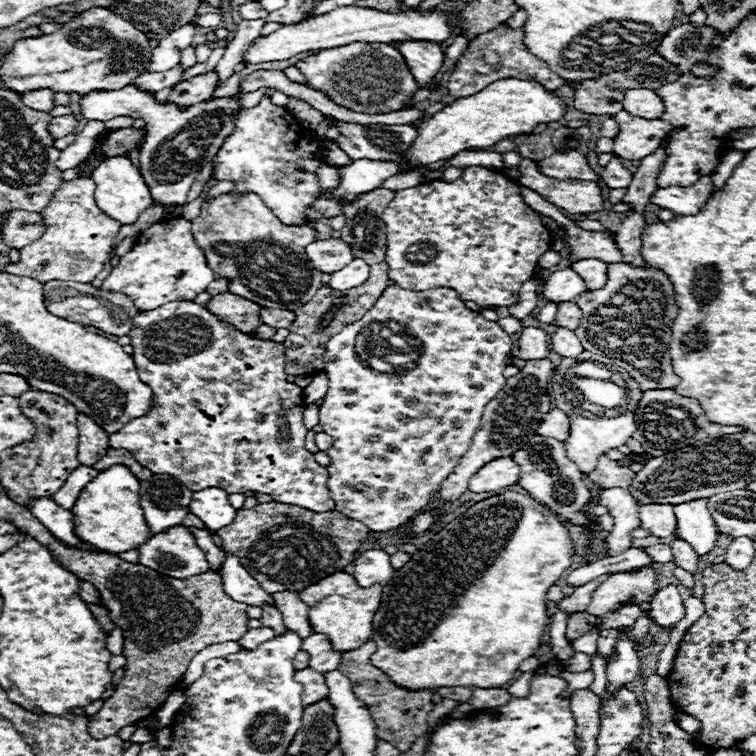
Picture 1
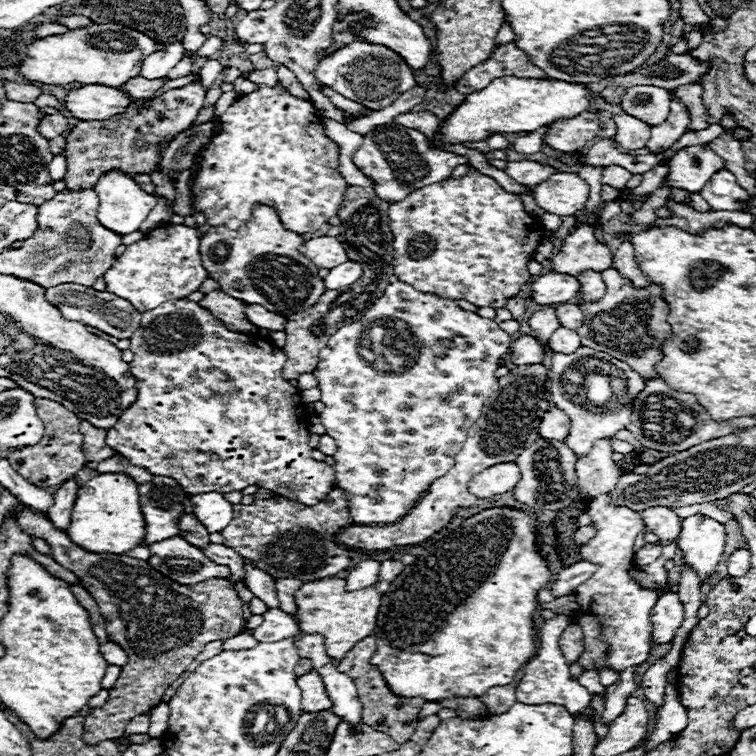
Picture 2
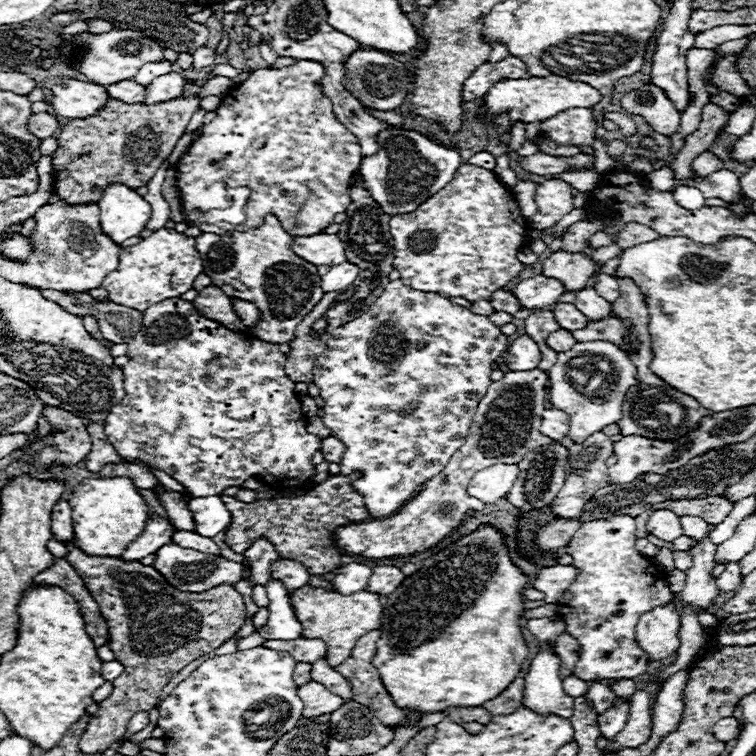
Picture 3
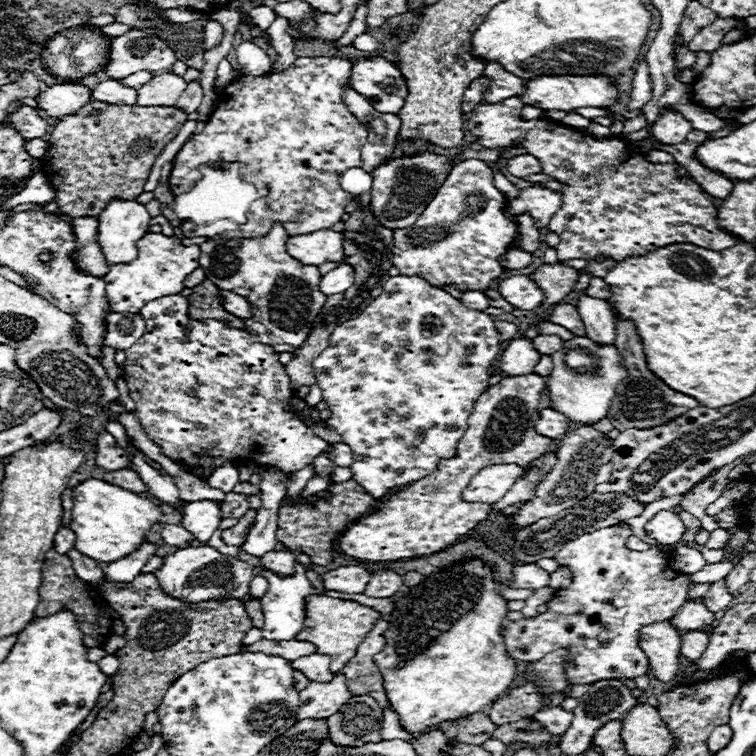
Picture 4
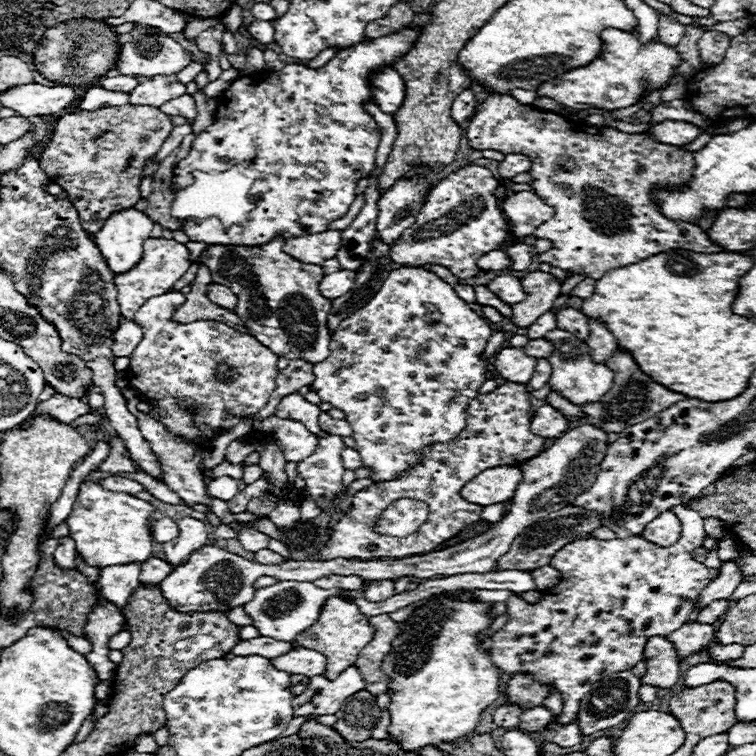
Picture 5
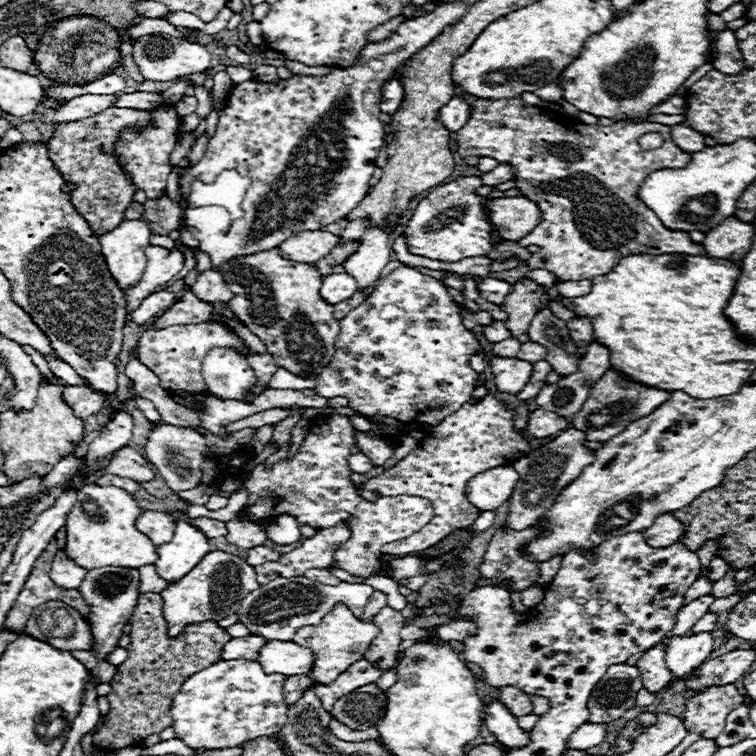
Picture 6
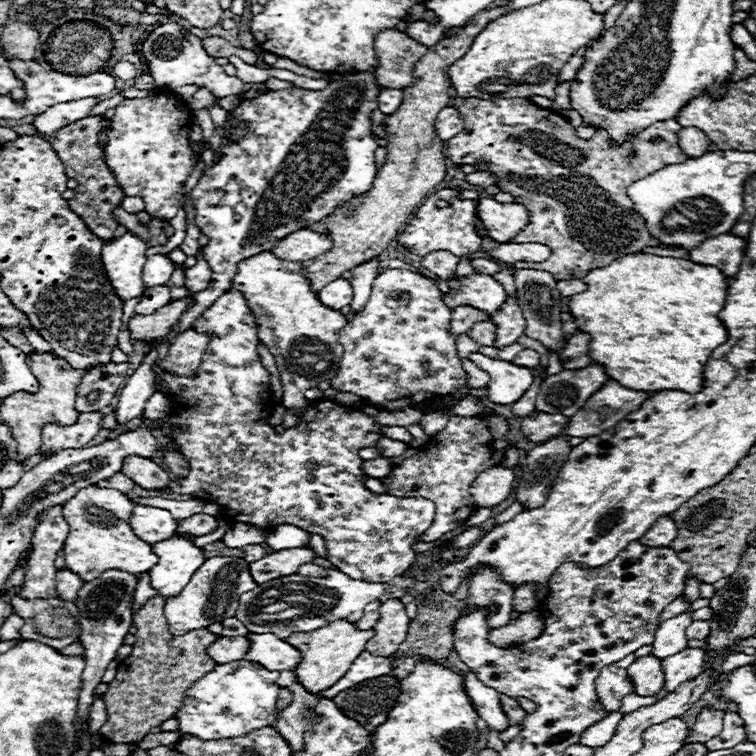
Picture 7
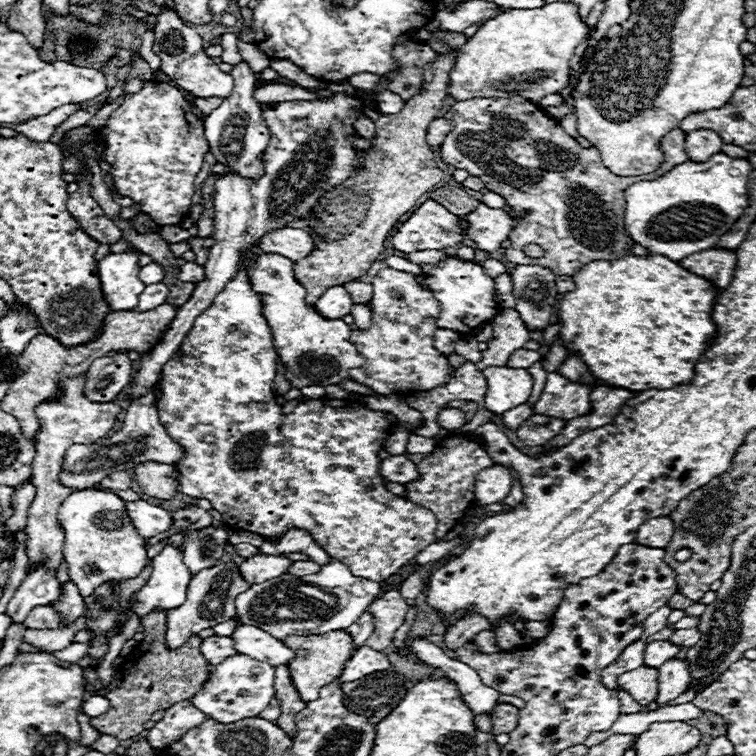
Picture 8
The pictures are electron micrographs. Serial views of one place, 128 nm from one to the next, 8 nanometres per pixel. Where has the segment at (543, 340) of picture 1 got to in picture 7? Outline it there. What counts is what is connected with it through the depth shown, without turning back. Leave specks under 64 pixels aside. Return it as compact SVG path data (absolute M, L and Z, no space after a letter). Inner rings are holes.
M472 352L468 356L478 368L488 372L488 400L494 404L514 404L534 382L534 374L530 368L514 366L512 362L492 360L480 352Z

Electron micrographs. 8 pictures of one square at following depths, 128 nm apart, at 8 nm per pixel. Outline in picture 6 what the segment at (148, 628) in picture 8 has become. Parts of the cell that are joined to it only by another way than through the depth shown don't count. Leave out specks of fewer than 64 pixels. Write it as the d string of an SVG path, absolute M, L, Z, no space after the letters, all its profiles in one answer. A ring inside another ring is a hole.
M154 592L138 596L138 604L130 618L130 626L132 626L130 628L132 642L126 648L128 660L116 668L116 674L110 682L112 690L108 694L110 712L106 714L106 722L104 722L102 730L98 734L94 734L94 746L104 748L104 750L120 750L120 748L128 748L128 746L138 746L146 736L158 734L164 728L172 726L170 706L172 706L172 698L176 696L176 690L180 690L180 686L186 682L186 678L196 674L196 670L204 670L204 668L212 666L212 662L218 662L222 646L230 640L226 630L220 628L216 622L190 624L180 636L170 638L168 622L162 616L162 596L154 594Z

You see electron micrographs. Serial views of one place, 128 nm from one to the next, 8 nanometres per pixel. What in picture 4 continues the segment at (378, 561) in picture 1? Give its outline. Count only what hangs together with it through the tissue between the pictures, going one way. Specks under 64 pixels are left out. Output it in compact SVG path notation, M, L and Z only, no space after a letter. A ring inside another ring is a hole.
M340 566L322 574L322 584L326 590L336 590L342 594L360 594L370 582L370 576L372 574L368 574L368 570L362 566Z

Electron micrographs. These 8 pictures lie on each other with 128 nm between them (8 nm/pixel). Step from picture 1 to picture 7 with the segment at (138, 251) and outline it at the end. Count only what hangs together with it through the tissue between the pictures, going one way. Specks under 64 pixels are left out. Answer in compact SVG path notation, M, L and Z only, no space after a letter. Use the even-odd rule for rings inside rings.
M162 254L148 256L148 262L146 262L144 274L142 274L142 282L146 288L164 286L170 280L172 272L174 272L174 262L168 256L162 256Z

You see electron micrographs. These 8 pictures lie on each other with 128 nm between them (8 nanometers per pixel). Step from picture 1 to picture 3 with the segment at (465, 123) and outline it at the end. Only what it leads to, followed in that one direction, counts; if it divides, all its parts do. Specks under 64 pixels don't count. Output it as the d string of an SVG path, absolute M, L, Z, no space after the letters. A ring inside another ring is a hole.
M550 74L546 78L538 78L538 76L530 76L524 80L502 80L496 82L496 86L490 88L490 92L484 96L484 106L480 108L482 116L490 118L492 114L500 114L504 110L510 112L510 120L522 120L522 122L538 122L538 120L548 120L564 110L570 108L592 108L594 104L598 104L602 100L602 94L586 84L586 82L576 82L576 80L568 80L564 76L556 76Z

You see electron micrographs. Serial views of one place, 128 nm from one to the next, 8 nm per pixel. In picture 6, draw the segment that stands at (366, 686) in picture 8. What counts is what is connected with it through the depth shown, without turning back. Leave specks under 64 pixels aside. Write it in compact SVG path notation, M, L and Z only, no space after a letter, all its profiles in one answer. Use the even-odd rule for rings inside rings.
M372 682L352 690L336 702L330 714L352 730L366 730L378 724L384 718L388 706L386 694Z

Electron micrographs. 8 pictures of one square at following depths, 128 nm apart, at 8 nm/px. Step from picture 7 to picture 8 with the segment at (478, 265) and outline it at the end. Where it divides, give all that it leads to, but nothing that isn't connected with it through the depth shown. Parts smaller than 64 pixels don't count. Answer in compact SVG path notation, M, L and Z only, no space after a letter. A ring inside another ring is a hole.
M486 260L486 262L482 262L482 268L484 268L484 272L486 272L490 278L498 278L500 274L506 272L504 264L498 262L498 260Z

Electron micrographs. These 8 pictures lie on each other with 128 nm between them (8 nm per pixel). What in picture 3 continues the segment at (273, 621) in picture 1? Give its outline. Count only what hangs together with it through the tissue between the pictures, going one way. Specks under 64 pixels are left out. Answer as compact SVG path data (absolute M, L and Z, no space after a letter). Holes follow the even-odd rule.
M258 538L244 556L252 564L252 584L266 584L270 580L270 564L278 558L272 542L268 538Z

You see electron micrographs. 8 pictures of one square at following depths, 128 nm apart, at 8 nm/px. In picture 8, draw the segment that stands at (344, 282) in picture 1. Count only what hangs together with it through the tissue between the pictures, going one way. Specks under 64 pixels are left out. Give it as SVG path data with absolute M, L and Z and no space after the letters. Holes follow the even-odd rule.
M334 286L334 288L326 290L320 296L320 300L316 302L316 310L324 318L344 318L352 312L352 306L354 306L354 302L344 286Z

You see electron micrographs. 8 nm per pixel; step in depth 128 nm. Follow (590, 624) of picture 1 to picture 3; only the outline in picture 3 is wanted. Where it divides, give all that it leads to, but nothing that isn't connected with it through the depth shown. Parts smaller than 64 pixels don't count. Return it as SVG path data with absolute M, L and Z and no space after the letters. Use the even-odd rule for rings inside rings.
M560 634L560 638L556 638L554 654L560 658L560 678L562 680L572 674L572 668L578 660L578 648L580 644L570 634Z

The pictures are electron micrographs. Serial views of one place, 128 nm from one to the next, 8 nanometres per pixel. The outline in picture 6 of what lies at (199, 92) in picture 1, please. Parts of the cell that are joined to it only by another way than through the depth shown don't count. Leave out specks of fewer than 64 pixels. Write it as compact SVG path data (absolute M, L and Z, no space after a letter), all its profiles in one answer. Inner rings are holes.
M106 108L100 114L82 118L76 122L64 122L56 126L52 138L48 140L48 154L54 166L64 174L66 182L72 182L76 188L70 194L72 206L80 210L94 234L106 234L114 230L124 218L124 210L132 204L134 186L126 172L118 166L114 156L114 142L122 128L128 124L148 124L150 114L146 110L124 110L124 108Z

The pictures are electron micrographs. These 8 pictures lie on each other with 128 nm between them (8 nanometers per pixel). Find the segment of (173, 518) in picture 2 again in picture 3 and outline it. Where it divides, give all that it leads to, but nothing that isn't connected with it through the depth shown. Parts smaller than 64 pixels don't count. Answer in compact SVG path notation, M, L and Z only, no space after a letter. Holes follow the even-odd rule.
M152 516L148 520L148 526L144 528L144 534L140 534L140 538L136 538L136 542L132 542L120 558L124 558L124 562L134 562L134 560L138 562L148 554L156 554L160 546L172 540L172 534L174 534L174 526L168 520Z

